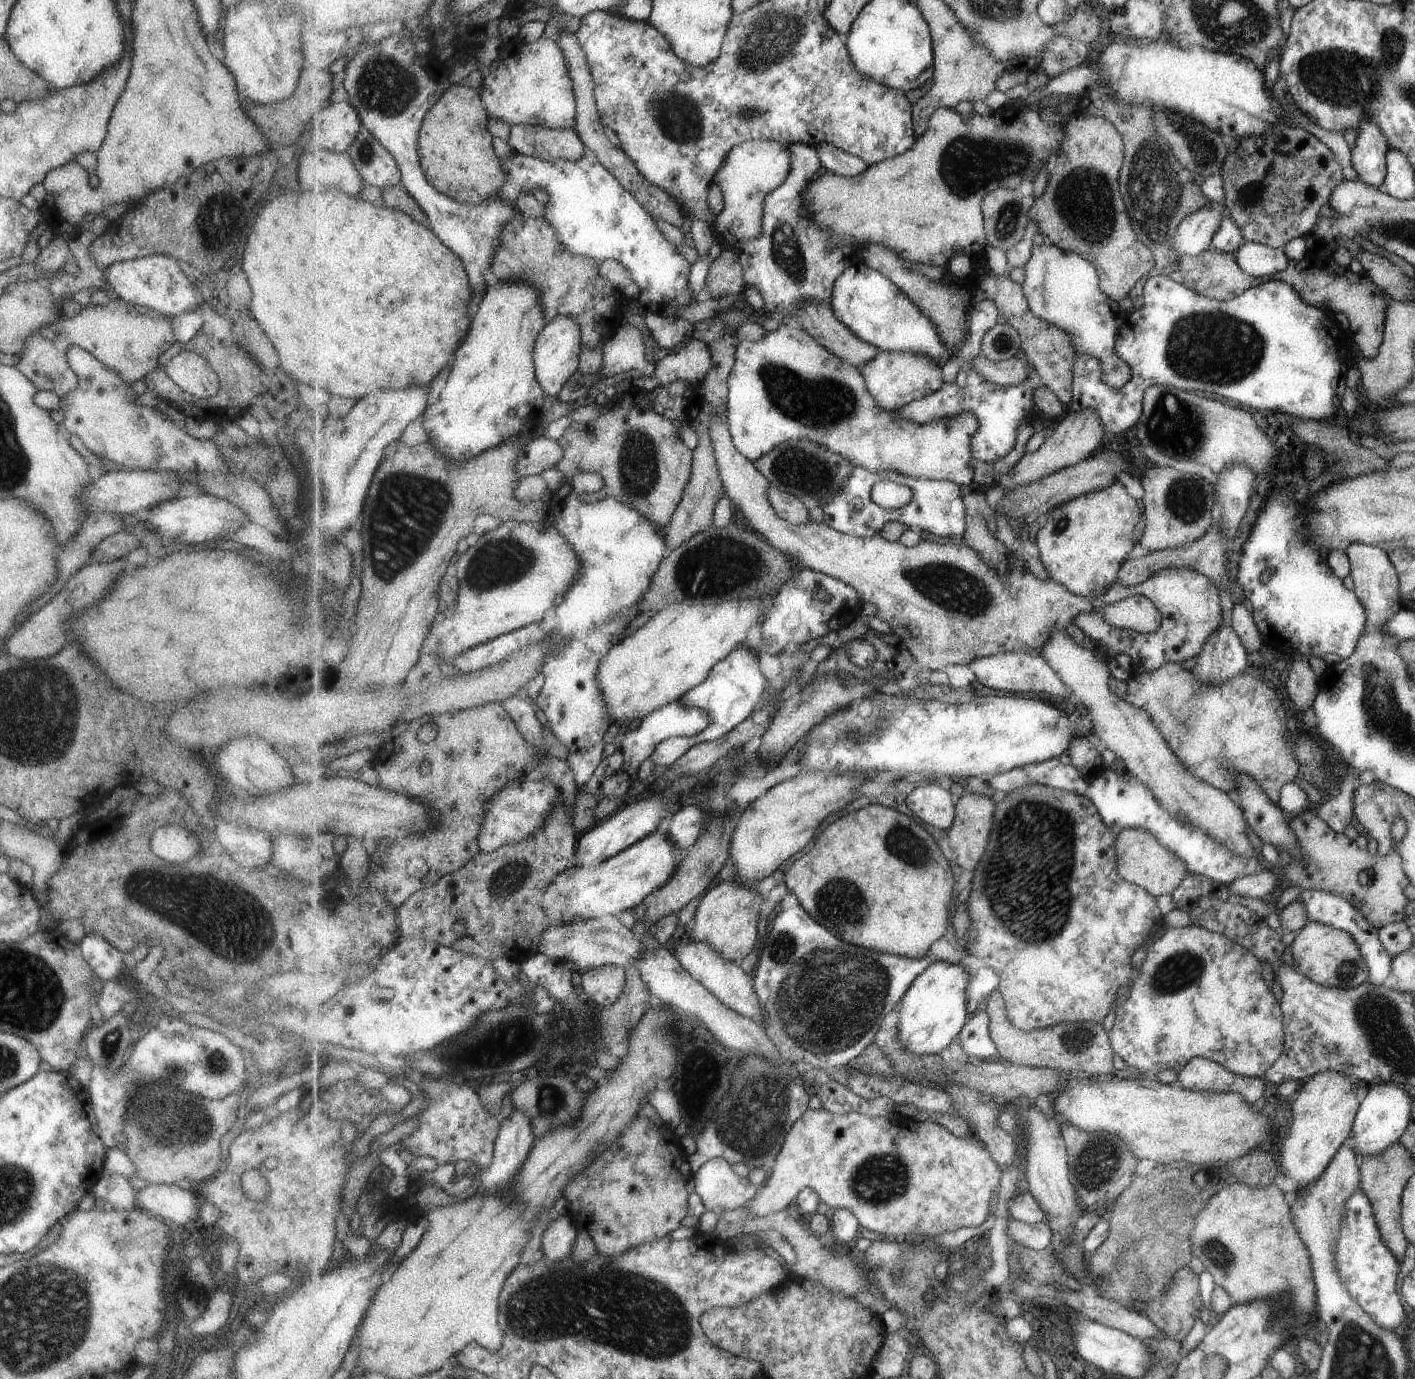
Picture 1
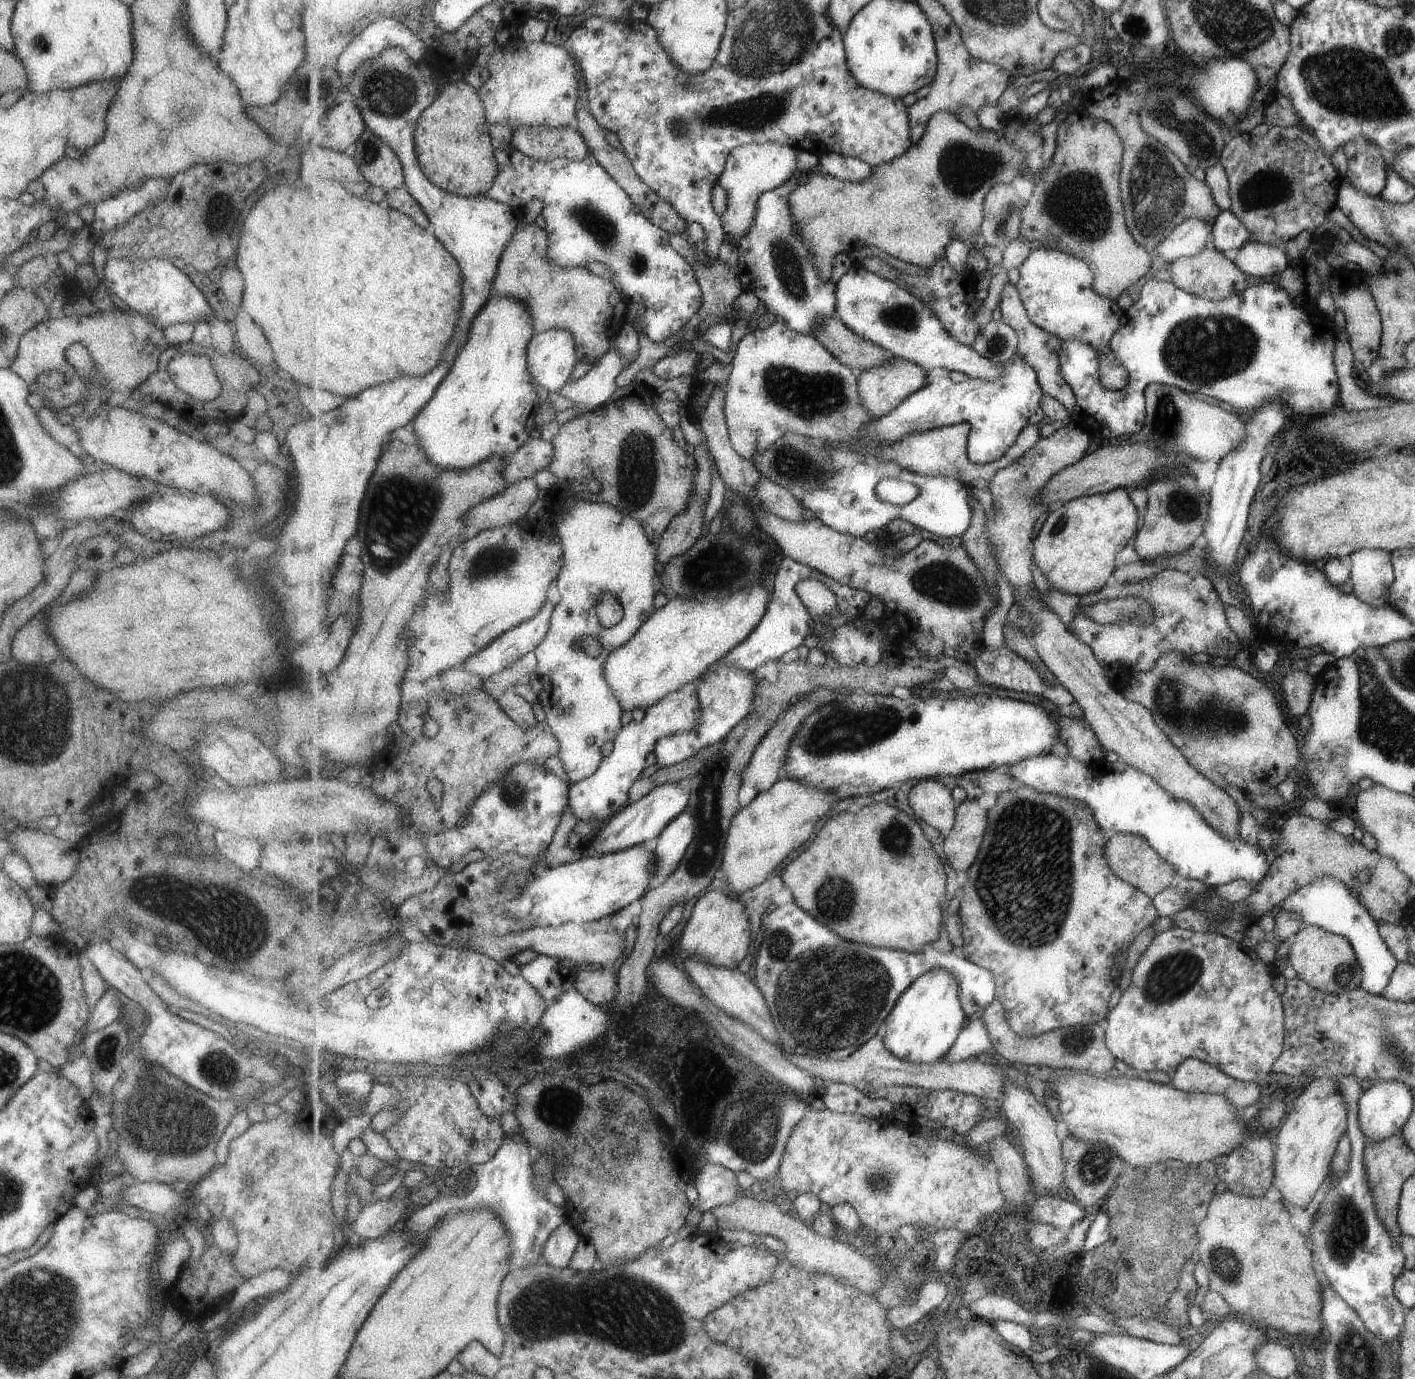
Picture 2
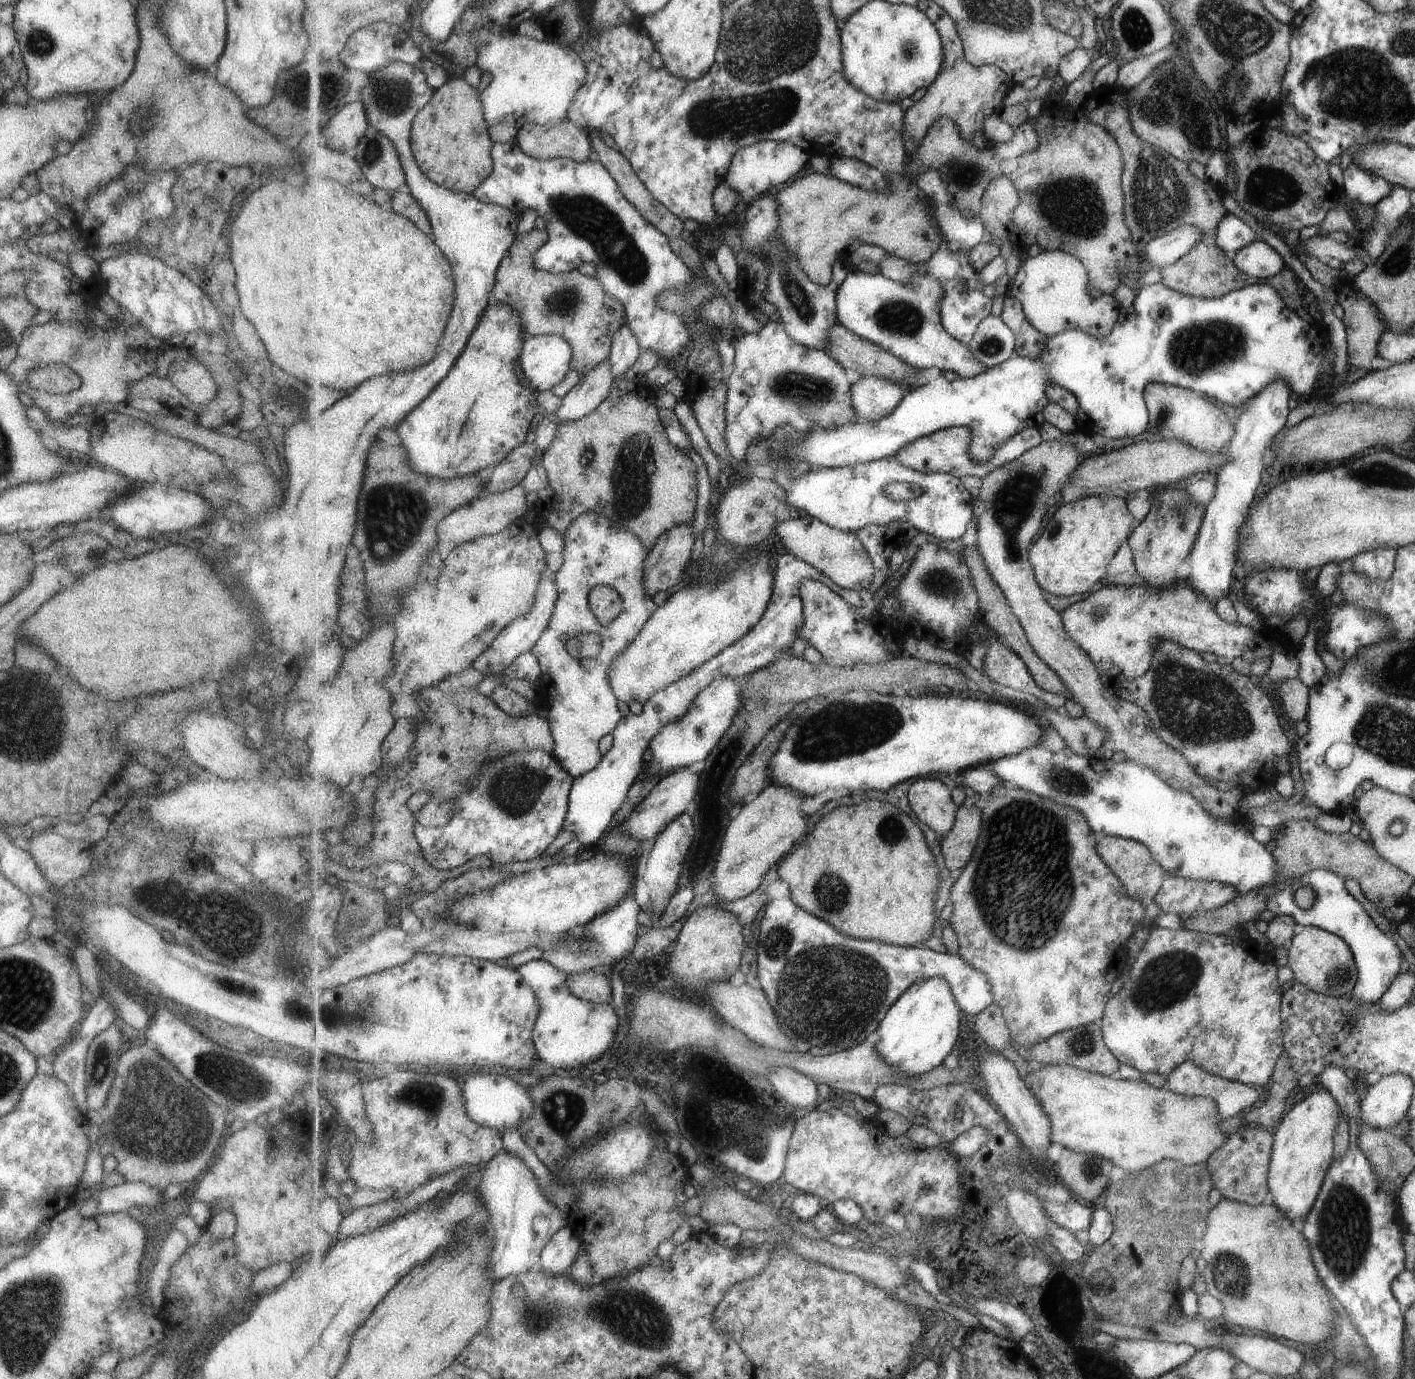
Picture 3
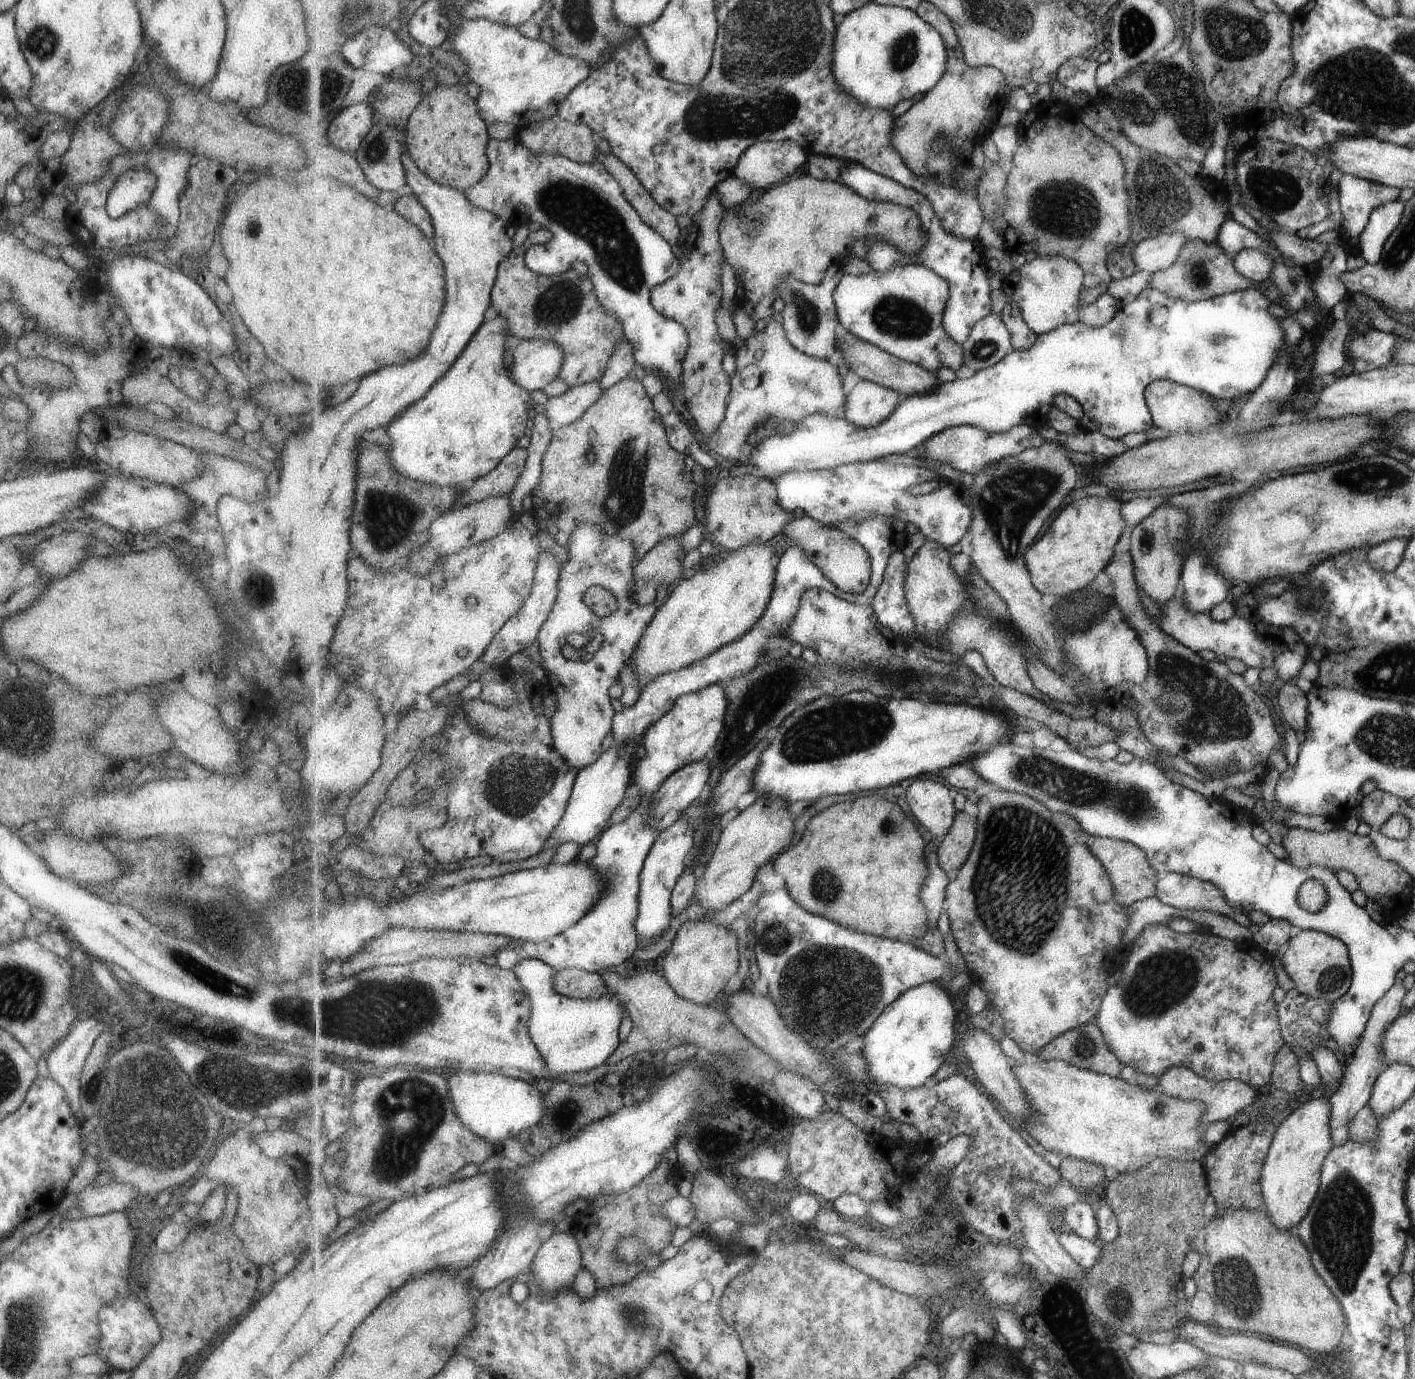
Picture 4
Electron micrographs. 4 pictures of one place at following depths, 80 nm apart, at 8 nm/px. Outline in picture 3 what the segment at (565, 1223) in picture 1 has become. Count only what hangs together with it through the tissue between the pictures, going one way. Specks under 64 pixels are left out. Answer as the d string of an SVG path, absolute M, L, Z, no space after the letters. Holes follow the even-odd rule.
M560 1228L543 1249L537 1268L554 1275L568 1274L581 1249L582 1240L576 1232Z

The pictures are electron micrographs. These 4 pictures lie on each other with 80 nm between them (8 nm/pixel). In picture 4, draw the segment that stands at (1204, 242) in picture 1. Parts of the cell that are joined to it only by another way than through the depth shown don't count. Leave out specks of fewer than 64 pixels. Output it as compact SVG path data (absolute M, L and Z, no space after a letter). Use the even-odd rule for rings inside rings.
M1181 233L1155 235L1149 240L1140 240L1133 248L1132 261L1135 268L1153 274L1167 268L1181 250L1187 239Z

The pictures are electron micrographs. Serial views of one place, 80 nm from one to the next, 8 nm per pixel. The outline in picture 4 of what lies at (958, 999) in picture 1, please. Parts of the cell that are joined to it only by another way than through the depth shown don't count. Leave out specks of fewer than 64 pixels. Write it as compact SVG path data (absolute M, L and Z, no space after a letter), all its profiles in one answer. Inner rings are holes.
M929 981L906 990L887 1006L865 1035L863 1052L872 1080L902 1089L914 1089L930 1083L929 1077L941 1068L941 1064L957 1055L953 1046L956 1046L960 1018L951 1000L951 992L939 983Z

